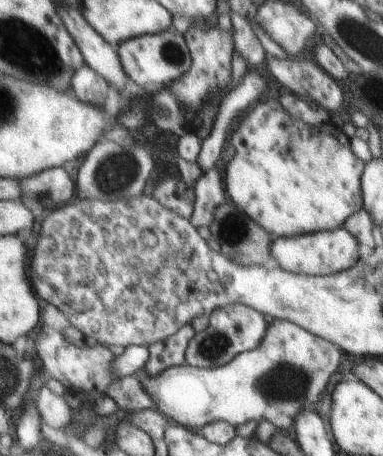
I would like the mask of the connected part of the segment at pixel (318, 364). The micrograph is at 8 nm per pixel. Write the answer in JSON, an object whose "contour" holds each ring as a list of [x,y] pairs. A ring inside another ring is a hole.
{"contour":[[[273,318],[268,323],[268,329],[266,329],[264,337],[262,337],[260,341],[260,345],[256,346],[253,350],[240,352],[237,356],[231,358],[228,363],[225,363],[220,367],[212,366],[209,368],[198,368],[184,363],[182,366],[167,367],[165,370],[162,370],[160,373],[153,376],[149,376],[142,368],[139,370],[140,373],[137,376],[141,389],[148,394],[148,397],[150,397],[158,411],[160,411],[164,417],[170,417],[172,421],[176,421],[177,424],[180,424],[185,428],[200,430],[201,427],[205,426],[207,423],[214,423],[218,420],[227,420],[233,425],[238,424],[238,427],[246,427],[246,423],[262,423],[262,419],[264,419],[264,421],[272,423],[276,429],[286,430],[287,427],[292,425],[292,418],[296,419],[297,415],[300,414],[300,411],[306,409],[304,408],[304,405],[310,405],[310,403],[314,403],[314,401],[318,399],[318,393],[326,387],[326,383],[328,383],[330,375],[334,373],[334,369],[338,367],[338,363],[340,363],[340,351],[338,351],[334,345],[330,345],[329,340],[324,341],[321,336],[315,336],[313,333],[307,332],[305,328],[293,324],[291,321]]]}

